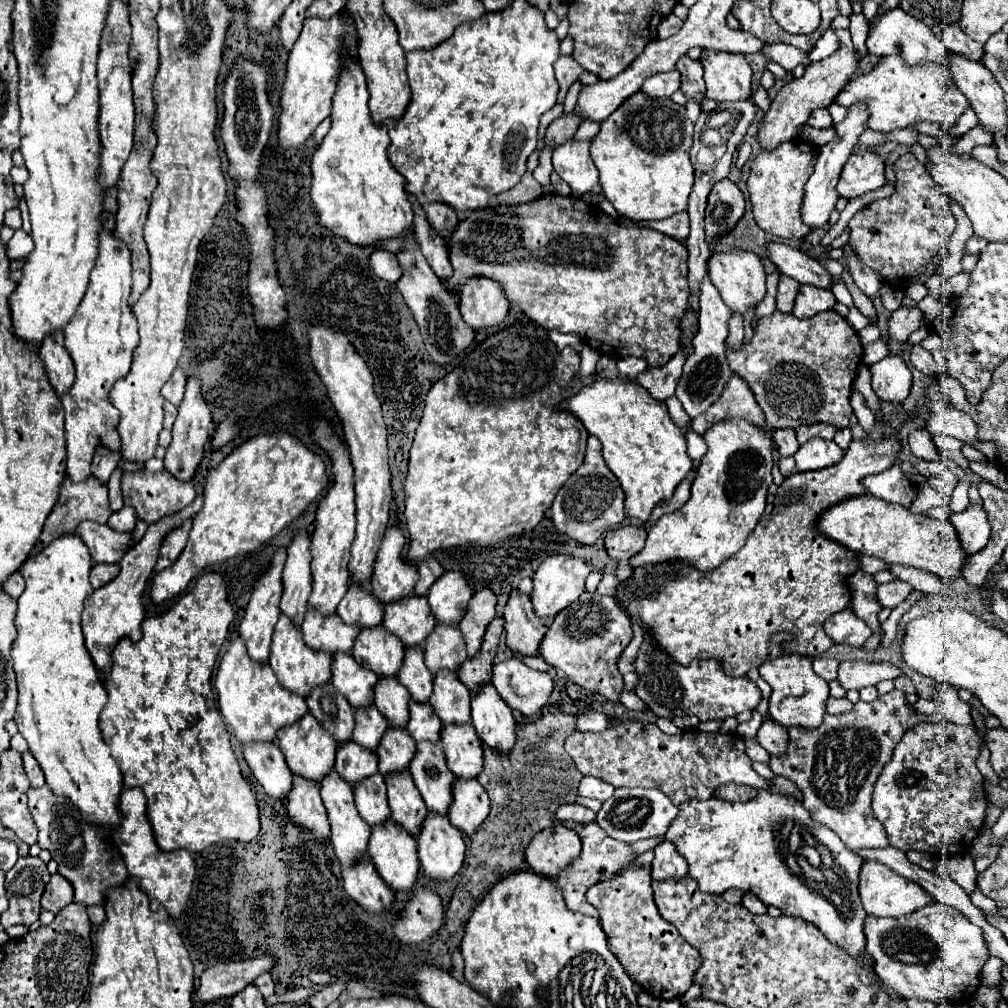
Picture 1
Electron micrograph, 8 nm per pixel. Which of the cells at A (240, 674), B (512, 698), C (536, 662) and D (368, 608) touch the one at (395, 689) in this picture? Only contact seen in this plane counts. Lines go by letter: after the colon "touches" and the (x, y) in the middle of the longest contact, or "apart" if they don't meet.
A: apart
B: apart
C: apart
D: apart

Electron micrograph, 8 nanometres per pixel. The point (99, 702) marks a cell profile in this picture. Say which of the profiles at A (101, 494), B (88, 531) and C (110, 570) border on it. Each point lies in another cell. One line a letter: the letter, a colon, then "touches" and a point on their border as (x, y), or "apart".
A: touches (52, 540)
B: touches (85, 544)
C: touches (89, 577)

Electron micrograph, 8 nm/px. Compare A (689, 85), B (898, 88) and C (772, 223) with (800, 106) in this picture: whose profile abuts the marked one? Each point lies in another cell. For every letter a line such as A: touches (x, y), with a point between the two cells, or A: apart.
A: apart
B: touches (843, 88)
C: touches (778, 144)

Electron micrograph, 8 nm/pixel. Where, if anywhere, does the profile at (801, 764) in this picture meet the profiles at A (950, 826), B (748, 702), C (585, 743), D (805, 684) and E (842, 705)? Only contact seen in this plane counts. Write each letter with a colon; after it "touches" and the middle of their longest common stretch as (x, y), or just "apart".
A: touches (877, 779)
B: apart
C: touches (793, 782)
D: touches (805, 729)
E: touches (840, 713)

